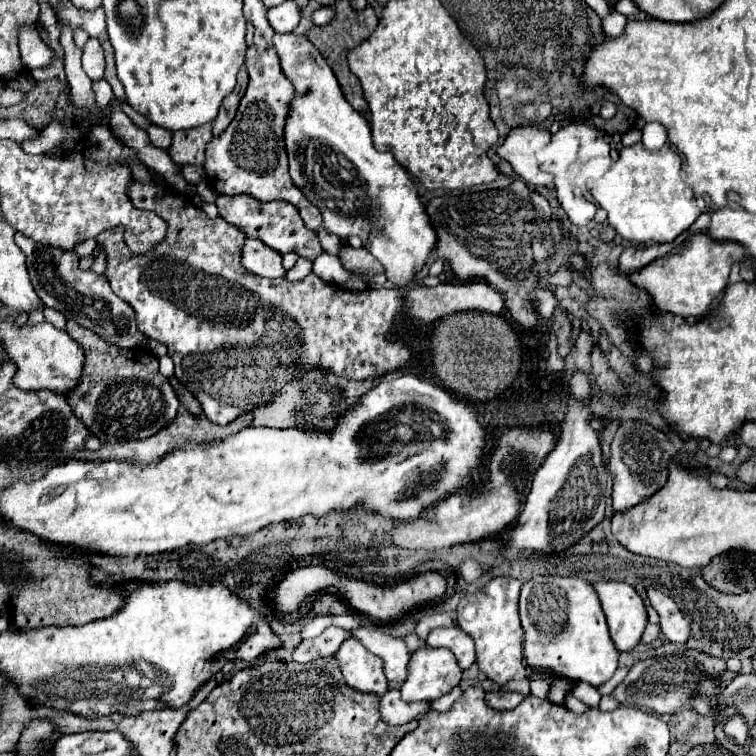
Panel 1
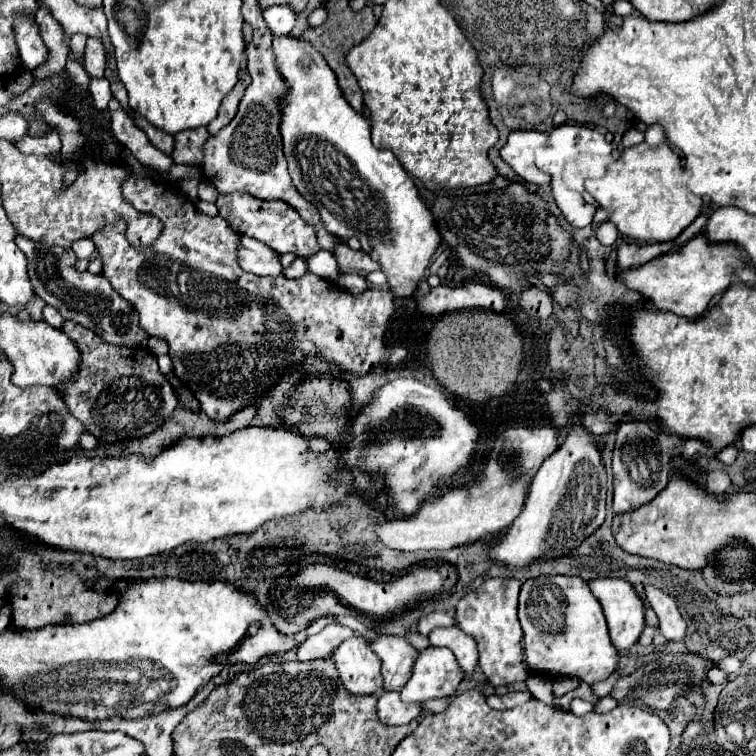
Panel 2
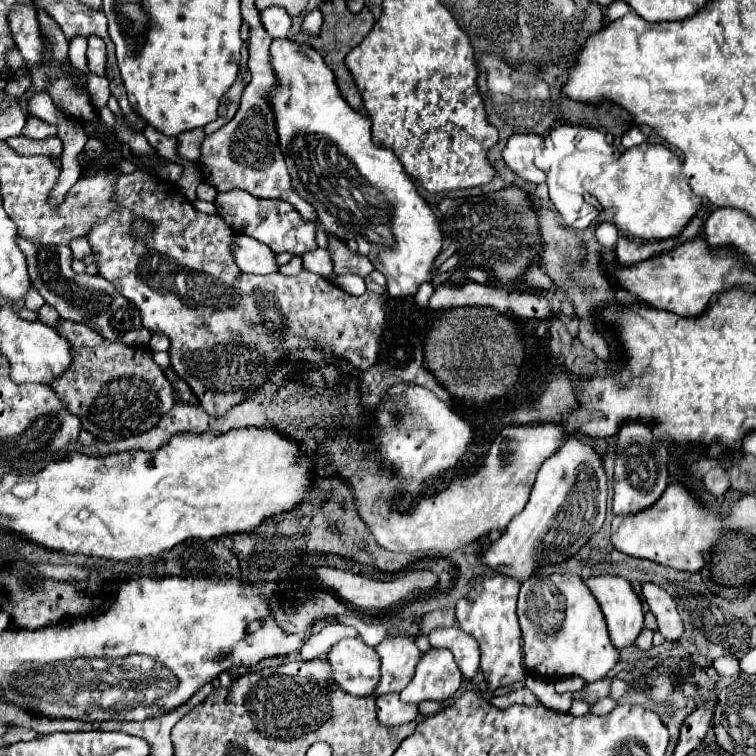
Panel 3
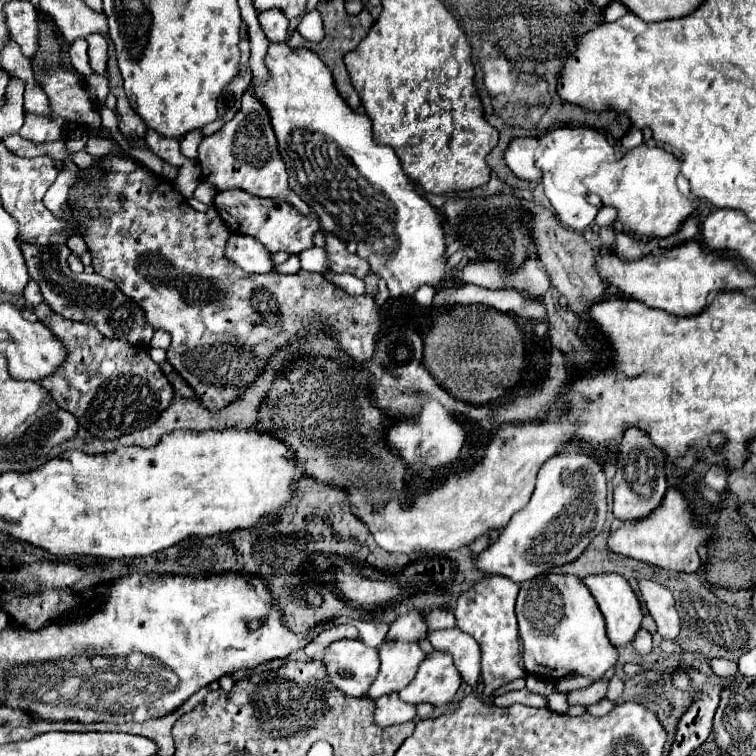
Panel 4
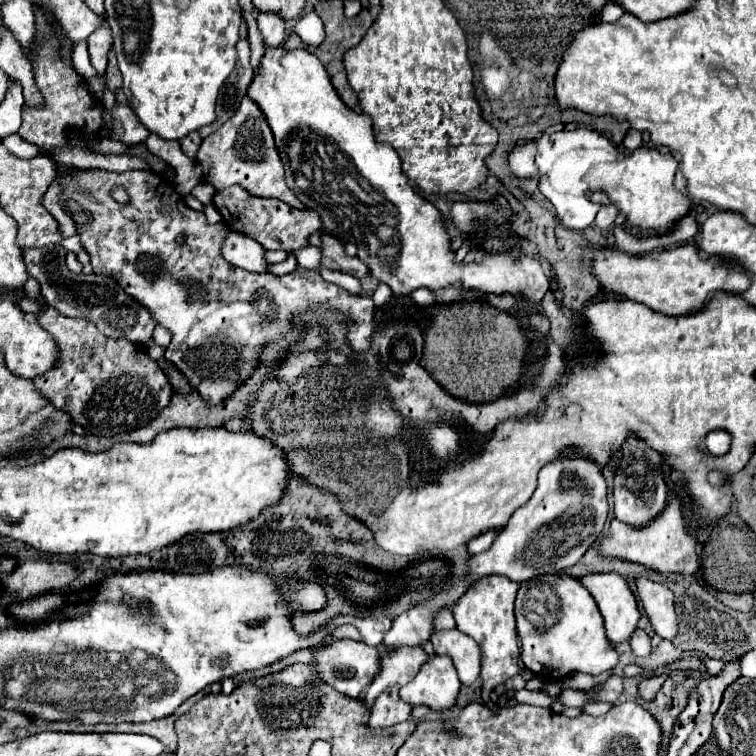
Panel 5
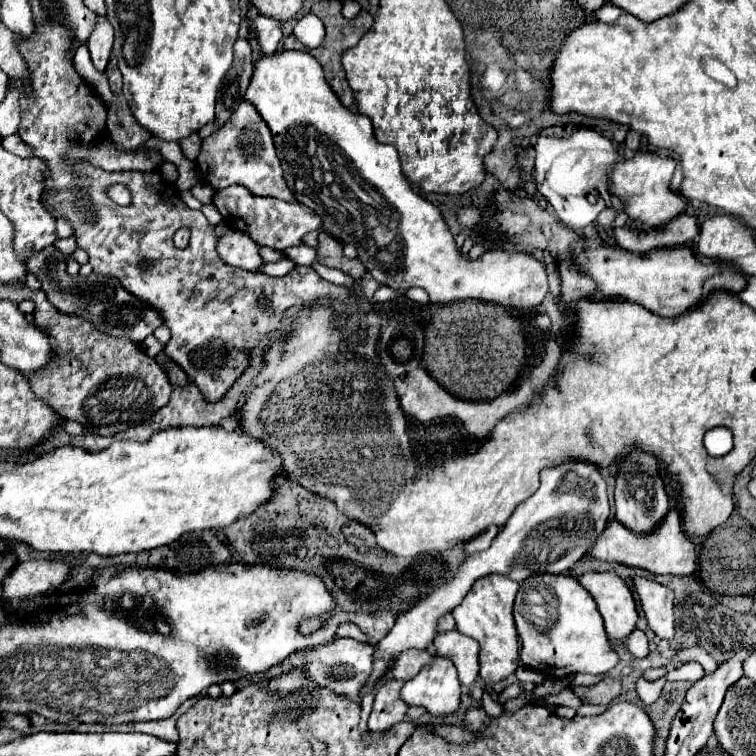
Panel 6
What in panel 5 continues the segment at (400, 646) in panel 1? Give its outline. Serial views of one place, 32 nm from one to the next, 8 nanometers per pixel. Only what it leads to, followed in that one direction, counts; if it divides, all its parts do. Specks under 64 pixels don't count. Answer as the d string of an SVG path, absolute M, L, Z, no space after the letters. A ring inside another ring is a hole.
M404 646L404 648L382 650L380 660L380 670L364 694L364 700L368 704L372 704L380 696L380 692L392 686L408 684L418 674L420 666L428 660L428 654L422 648Z

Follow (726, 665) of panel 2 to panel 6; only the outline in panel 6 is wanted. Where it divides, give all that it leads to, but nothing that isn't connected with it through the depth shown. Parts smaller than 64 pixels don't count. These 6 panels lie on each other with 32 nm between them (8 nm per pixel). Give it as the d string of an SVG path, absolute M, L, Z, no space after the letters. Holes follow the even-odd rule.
M694 646L680 651L680 661L695 661L698 662L704 669L705 673L714 672L719 663L701 647Z

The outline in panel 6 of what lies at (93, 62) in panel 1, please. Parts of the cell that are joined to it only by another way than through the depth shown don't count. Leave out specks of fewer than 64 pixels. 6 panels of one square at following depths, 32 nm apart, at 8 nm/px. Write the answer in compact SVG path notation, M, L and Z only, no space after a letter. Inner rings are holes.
M98 18L98 24L96 24L94 32L88 38L90 56L92 56L94 68L98 72L106 70L106 64L108 64L108 58L110 58L110 50L112 50L112 42L114 42L114 30L112 30L110 22L106 18Z

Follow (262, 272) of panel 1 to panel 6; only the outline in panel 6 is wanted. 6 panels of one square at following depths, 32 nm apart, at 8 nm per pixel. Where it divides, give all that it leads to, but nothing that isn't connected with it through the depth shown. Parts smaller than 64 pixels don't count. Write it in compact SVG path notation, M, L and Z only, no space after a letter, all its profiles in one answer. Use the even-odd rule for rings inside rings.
M228 232L218 242L220 258L236 268L244 268L250 272L260 272L260 264L264 264L260 256L260 246L244 232Z

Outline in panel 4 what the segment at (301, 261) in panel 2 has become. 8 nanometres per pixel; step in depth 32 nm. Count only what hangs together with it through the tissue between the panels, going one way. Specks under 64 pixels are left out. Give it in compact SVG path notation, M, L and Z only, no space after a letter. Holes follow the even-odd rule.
M290 256L284 264L274 268L278 274L296 274L300 270L300 258L298 256Z

